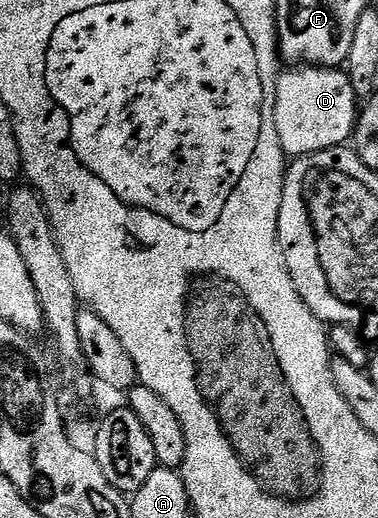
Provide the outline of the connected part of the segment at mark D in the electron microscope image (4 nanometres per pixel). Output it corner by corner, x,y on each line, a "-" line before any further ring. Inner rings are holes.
308,65
285,70
277,76
275,129
286,156
314,155
348,144
359,114
359,96
350,85
348,74
336,67

